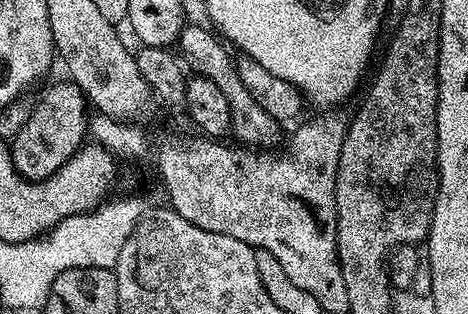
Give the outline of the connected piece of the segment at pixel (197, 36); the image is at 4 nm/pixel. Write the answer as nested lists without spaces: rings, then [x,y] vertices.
[[[188,23],[177,41],[178,51],[184,57],[187,55],[191,59],[191,64],[195,67],[196,73],[217,82],[221,94],[225,94],[231,111],[231,132],[240,140],[236,141],[240,145],[250,146],[255,150],[274,149],[276,147],[274,144],[279,140],[280,121],[274,120],[272,116],[265,114],[265,110],[261,110],[261,106],[257,106],[253,94],[249,94],[249,90],[245,90],[245,82],[241,82],[241,78],[237,74],[233,56],[227,53],[228,45],[210,27],[207,28],[202,28],[199,24]]]

